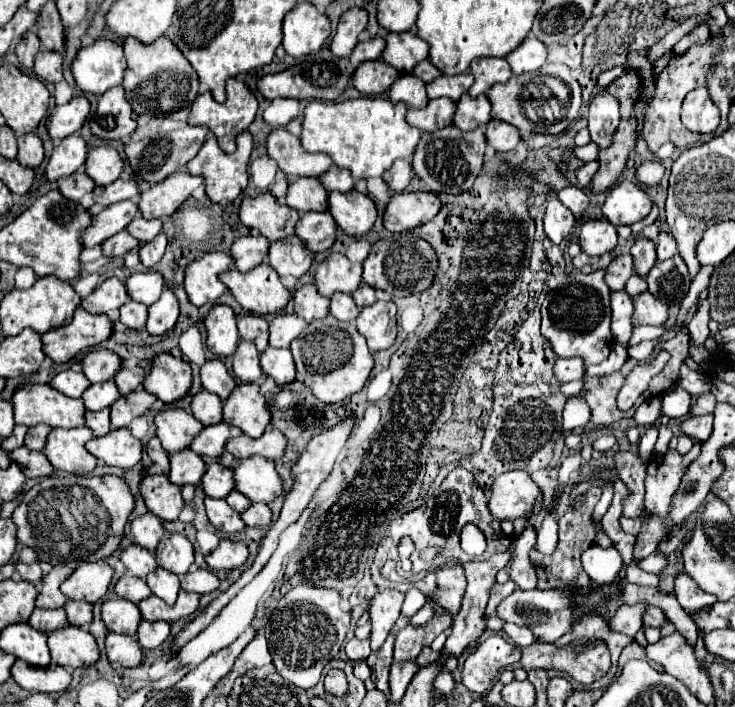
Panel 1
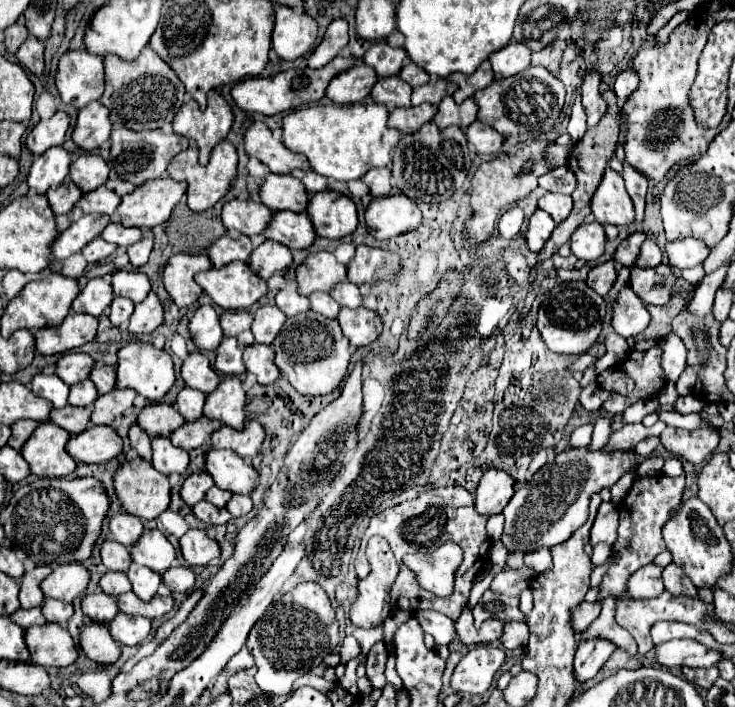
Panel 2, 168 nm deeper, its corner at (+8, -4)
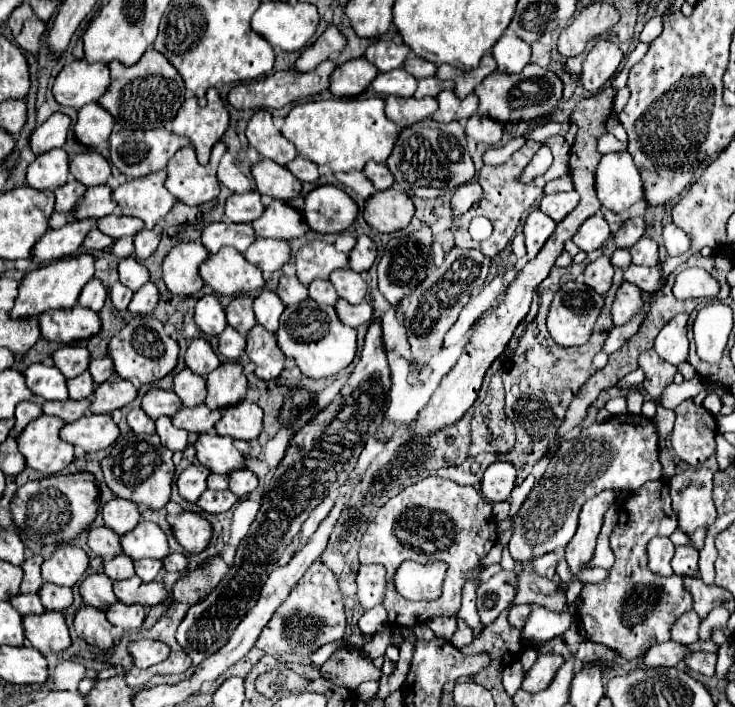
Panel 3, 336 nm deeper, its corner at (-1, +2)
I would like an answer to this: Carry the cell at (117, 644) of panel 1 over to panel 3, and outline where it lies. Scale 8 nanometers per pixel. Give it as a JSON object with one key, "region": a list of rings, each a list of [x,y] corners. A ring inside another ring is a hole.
{"region":[[[81,607],[75,615],[75,633],[101,651],[109,651],[113,647],[111,629],[113,625],[107,621],[101,609]]]}

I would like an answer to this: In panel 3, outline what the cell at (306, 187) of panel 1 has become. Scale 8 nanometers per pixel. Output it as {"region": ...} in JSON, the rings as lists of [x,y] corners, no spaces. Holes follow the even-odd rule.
{"region":[[[261,159],[259,163],[251,165],[251,175],[261,195],[289,201],[301,191],[301,181],[291,171],[267,159]]]}

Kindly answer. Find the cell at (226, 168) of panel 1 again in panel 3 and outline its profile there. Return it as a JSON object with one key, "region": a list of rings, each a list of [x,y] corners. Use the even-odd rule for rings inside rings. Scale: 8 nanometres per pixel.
{"region":[[[215,143],[211,159],[207,165],[195,161],[195,151],[191,147],[179,149],[167,161],[165,187],[185,205],[203,205],[219,195],[217,165],[225,153],[225,143]]]}

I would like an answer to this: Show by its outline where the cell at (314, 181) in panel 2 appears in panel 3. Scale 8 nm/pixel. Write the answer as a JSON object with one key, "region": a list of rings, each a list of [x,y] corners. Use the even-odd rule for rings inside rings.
{"region":[[[297,155],[293,161],[289,161],[285,165],[299,181],[317,181],[319,173],[317,173],[317,165],[313,161],[307,161],[305,157]]]}

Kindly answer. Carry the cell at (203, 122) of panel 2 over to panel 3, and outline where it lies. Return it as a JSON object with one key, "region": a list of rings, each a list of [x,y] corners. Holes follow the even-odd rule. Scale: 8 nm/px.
{"region":[[[207,89],[207,105],[199,107],[195,97],[185,99],[179,113],[173,119],[173,133],[191,139],[197,161],[207,165],[211,147],[223,137],[229,127],[229,113],[217,93],[217,89]]]}

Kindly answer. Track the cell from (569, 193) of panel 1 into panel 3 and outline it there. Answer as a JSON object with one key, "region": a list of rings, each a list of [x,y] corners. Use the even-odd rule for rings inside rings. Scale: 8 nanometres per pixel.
{"region":[[[577,191],[557,193],[557,195],[545,195],[541,199],[541,211],[545,215],[549,215],[555,223],[563,221],[577,205],[579,205],[579,193]]]}

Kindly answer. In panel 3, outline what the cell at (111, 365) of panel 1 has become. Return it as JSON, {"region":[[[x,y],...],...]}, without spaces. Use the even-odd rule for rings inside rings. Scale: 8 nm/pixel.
{"region":[[[65,345],[59,347],[53,355],[53,365],[67,377],[77,377],[83,371],[87,371],[89,365],[89,351],[79,347],[79,345]]]}

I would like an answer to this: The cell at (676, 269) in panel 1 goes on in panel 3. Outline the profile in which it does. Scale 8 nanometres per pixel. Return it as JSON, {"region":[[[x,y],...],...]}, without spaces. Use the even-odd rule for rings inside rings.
{"region":[[[629,265],[623,273],[625,281],[637,285],[645,293],[655,293],[663,287],[661,281],[661,269],[659,267],[639,267],[639,265]]]}

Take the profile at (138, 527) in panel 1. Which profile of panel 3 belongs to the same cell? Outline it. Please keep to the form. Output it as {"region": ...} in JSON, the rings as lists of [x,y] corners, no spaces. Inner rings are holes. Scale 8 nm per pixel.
{"region":[[[119,497],[109,499],[103,505],[101,513],[103,513],[105,525],[109,529],[113,529],[117,535],[131,531],[139,523],[139,519],[141,519],[141,513],[139,513],[137,505],[127,501],[127,499],[119,499]]]}

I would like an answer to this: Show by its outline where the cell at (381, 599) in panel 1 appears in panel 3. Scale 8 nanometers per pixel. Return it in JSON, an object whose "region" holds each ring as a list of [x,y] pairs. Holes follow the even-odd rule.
{"region":[[[361,565],[355,581],[357,581],[357,597],[363,609],[371,609],[383,603],[385,571],[381,569],[381,565]]]}

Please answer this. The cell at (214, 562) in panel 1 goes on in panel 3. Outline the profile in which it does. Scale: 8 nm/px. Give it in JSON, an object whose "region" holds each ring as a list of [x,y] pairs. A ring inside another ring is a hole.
{"region":[[[181,511],[177,515],[167,513],[167,521],[173,529],[177,543],[189,553],[201,553],[211,541],[211,523],[197,513]]]}

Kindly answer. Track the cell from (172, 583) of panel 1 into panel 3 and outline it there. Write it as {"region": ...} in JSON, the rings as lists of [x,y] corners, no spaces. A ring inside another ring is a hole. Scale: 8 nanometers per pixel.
{"region":[[[139,559],[139,561],[135,561],[135,573],[143,581],[153,581],[159,575],[161,569],[163,569],[163,565],[161,565],[159,559]]]}

